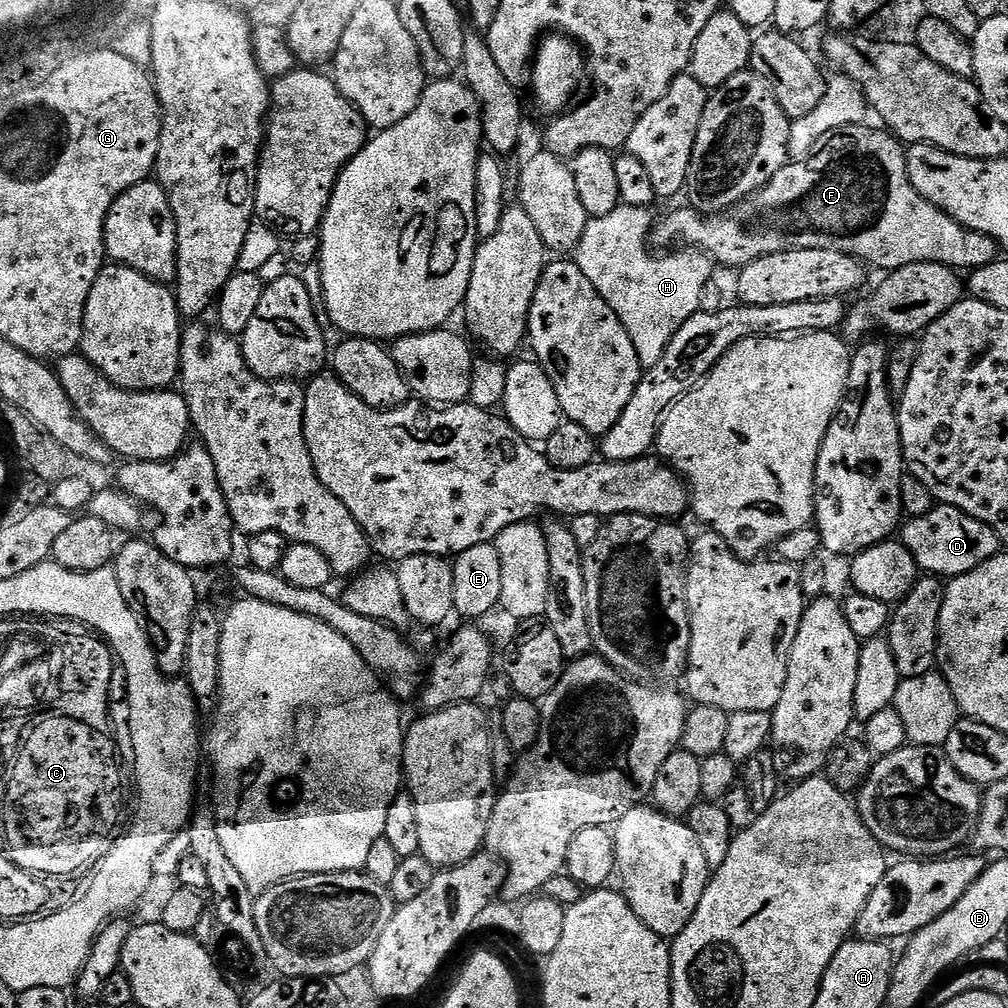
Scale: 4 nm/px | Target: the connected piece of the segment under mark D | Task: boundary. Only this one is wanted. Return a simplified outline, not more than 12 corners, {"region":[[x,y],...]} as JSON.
{"region":[[949,504],[903,525],[917,569],[966,574],[1002,548],[986,522]]}

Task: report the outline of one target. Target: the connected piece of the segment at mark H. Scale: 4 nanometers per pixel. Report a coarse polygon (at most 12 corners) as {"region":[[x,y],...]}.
{"region":[[646,208],[589,219],[574,262],[644,370],[701,311],[713,261],[653,254]]}

